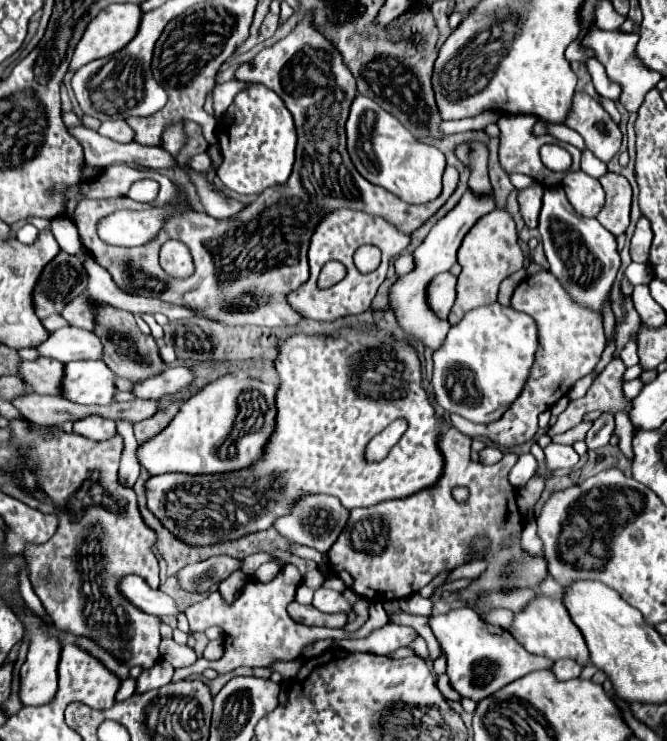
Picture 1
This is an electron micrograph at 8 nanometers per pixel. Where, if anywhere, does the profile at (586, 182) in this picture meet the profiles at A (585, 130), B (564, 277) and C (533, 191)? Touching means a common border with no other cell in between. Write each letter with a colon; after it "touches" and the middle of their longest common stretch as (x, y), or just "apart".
A: apart
B: touches (572, 206)
C: apart

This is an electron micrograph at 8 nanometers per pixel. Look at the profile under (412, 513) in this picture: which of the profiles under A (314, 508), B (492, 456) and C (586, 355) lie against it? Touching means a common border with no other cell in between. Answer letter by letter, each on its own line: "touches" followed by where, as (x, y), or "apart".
A: touches (340, 532)
B: touches (492, 463)
C: touches (462, 432)

